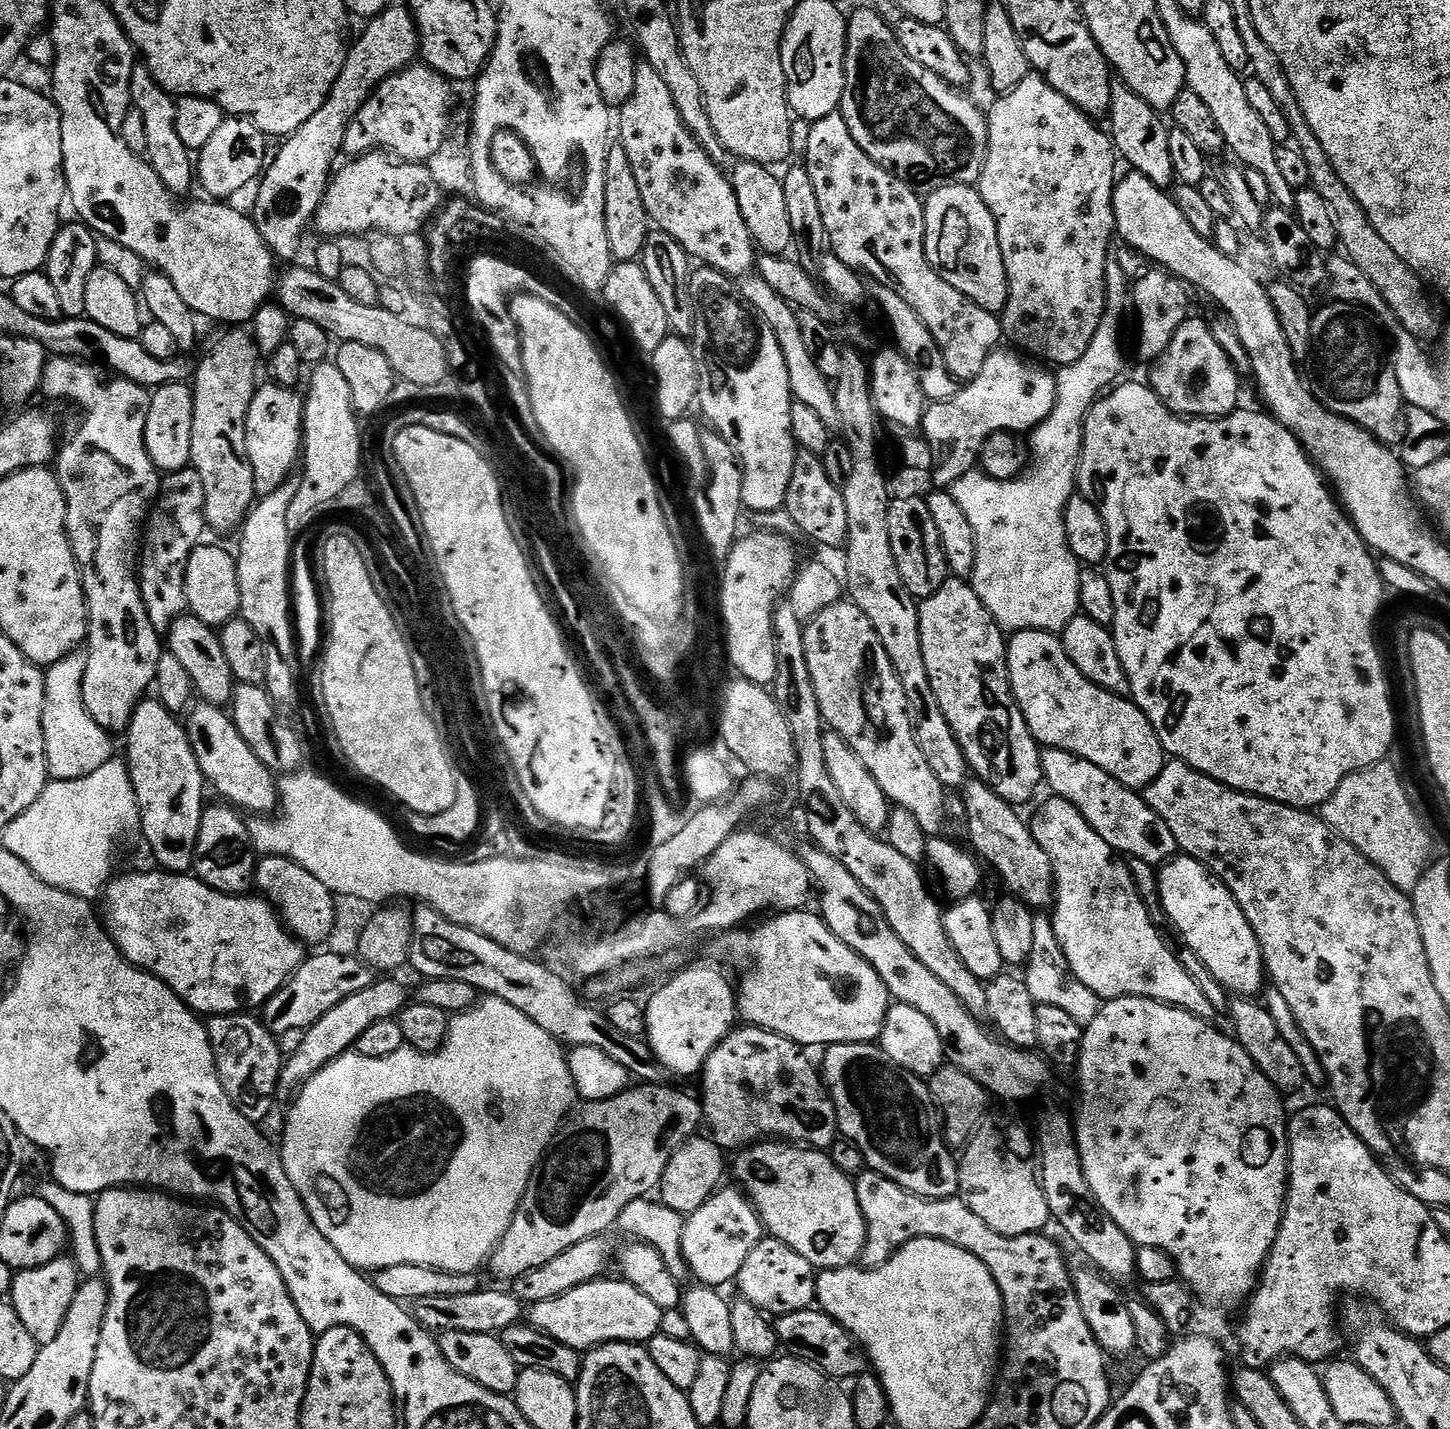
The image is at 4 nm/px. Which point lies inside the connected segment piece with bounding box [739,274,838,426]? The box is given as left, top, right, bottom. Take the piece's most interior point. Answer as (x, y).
(809, 386)

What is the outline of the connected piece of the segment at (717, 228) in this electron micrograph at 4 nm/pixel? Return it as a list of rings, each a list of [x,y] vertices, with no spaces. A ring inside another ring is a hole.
[[[646,62],[637,63],[634,94],[630,94],[623,108],[619,109],[618,142],[626,150],[626,158],[630,158],[638,191],[642,194],[642,202],[646,202],[648,219],[659,231],[670,234],[670,238],[674,238],[674,242],[678,242],[693,261],[700,260],[696,262],[716,268],[726,276],[744,278],[757,267],[758,249],[750,230],[746,230],[742,210],[738,210],[738,198],[732,189],[731,179],[725,169],[706,154],[694,134],[690,134],[682,122],[682,114],[678,114],[678,106],[674,106],[674,97],[670,95],[666,82],[662,82],[658,70]]]

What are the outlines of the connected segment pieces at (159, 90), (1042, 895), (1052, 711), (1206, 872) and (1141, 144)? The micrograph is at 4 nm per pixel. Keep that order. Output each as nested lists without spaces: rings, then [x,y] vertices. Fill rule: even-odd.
[[[137,66],[130,74],[130,94],[132,95],[131,107],[142,114],[142,119],[146,125],[146,150],[143,155],[146,157],[149,166],[162,178],[166,190],[170,190],[177,198],[184,198],[184,195],[191,190],[192,184],[197,183],[196,166],[194,154],[182,142],[178,135],[178,129],[174,122],[177,97],[171,92],[167,92],[162,85],[150,74],[147,66]]]
[[[975,778],[969,779],[962,788],[962,794],[964,794],[964,816],[968,819],[968,836],[972,839],[973,846],[971,845],[971,847],[974,849],[975,855],[985,865],[992,864],[993,870],[991,871],[999,877],[1003,887],[1005,889],[1008,887],[1007,891],[1021,900],[1022,903],[1027,904],[1033,910],[1051,909],[1054,904],[1056,875],[1046,850],[1042,850],[1042,846],[1038,846],[1029,821],[1023,820],[1016,813],[1019,811],[1013,805],[1006,803],[998,794],[994,794],[994,790],[986,782]]]
[[[1018,632],[1015,633],[1007,641],[1008,645],[1008,681],[1012,684],[1012,693],[1016,699],[1016,705],[1022,710],[1022,714],[1028,723],[1028,729],[1037,744],[1044,748],[1057,748],[1058,750],[1066,750],[1070,754],[1074,754],[1083,760],[1094,762],[1094,766],[1098,766],[1102,770],[1106,770],[1106,774],[1110,774],[1118,782],[1122,782],[1122,786],[1133,790],[1143,790],[1148,787],[1150,782],[1154,782],[1154,778],[1158,778],[1158,774],[1164,769],[1166,763],[1166,753],[1160,744],[1158,734],[1154,730],[1154,726],[1150,726],[1150,722],[1146,718],[1146,714],[1135,702],[1123,696],[1116,696],[1113,692],[1107,692],[1105,688],[1100,688],[1094,682],[1090,682],[1078,670],[1078,666],[1074,666],[1074,662],[1070,662],[1070,658],[1064,649],[1063,639],[1059,635],[1051,632]]]
[[[1183,854],[1163,865],[1160,878],[1160,902],[1168,915],[1171,927],[1180,931],[1183,947],[1188,948],[1214,974],[1220,983],[1236,998],[1256,998],[1266,987],[1264,955],[1258,938],[1234,894],[1200,860]]]
[[[1123,82],[1113,83],[1112,101],[1106,117],[1107,123],[1112,123],[1110,135],[1112,143],[1119,155],[1129,165],[1131,171],[1141,172],[1154,186],[1168,190],[1173,187],[1176,175],[1174,162],[1170,162],[1170,142],[1168,141],[1169,125],[1157,109],[1151,108],[1147,102]]]

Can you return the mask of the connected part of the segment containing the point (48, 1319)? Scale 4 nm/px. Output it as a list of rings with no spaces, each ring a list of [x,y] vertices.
[[[72,1258],[46,1262],[46,1266],[37,1268],[25,1268],[13,1275],[10,1303],[14,1310],[18,1310],[18,1318],[22,1318],[26,1330],[30,1330],[39,1344],[54,1342],[54,1338],[58,1338],[58,1330],[62,1330],[62,1322],[66,1322],[66,1310],[70,1310],[70,1302],[74,1302],[74,1294],[81,1283],[81,1272]]]

